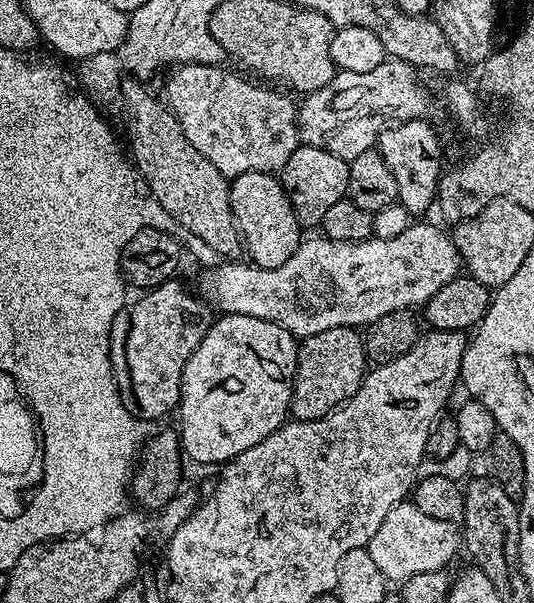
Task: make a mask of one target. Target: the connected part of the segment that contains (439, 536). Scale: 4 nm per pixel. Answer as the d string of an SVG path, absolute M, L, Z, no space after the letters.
M404 502L385 514L385 522L381 522L366 550L387 581L402 582L413 578L413 574L444 571L446 564L461 552L461 532L454 523L429 518L414 503Z

